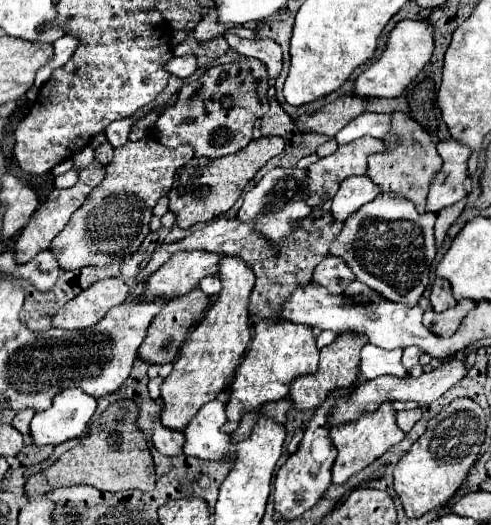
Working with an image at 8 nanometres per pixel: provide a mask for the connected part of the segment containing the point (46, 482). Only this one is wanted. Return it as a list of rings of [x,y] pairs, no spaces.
[[[119,399],[111,403],[99,419],[93,421],[89,435],[83,441],[63,453],[51,467],[31,475],[25,483],[25,495],[35,497],[39,493],[49,493],[63,485],[93,485],[101,491],[125,491],[141,489],[149,491],[155,487],[155,465],[147,447],[147,439],[137,427],[139,407],[131,399]]]

